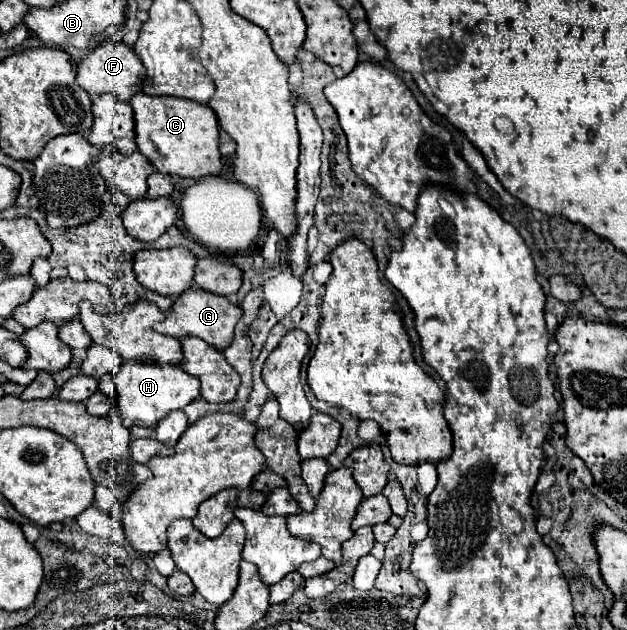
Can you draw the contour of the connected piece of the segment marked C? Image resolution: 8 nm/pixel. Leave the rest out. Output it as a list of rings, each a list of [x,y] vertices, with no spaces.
[[[136,93],[130,99],[136,121],[138,151],[160,171],[190,179],[218,175],[222,159],[218,151],[218,119],[208,105],[178,97],[150,97]]]

